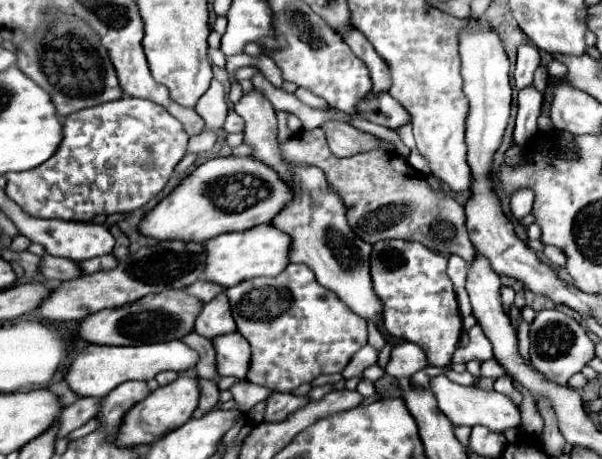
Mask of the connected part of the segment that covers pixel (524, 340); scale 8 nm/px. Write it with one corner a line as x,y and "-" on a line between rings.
521,319
520,322
521,323
519,323
517,331
518,349
521,356
524,358
525,363
535,370
529,357
529,348
530,348
529,324
523,322
523,320

